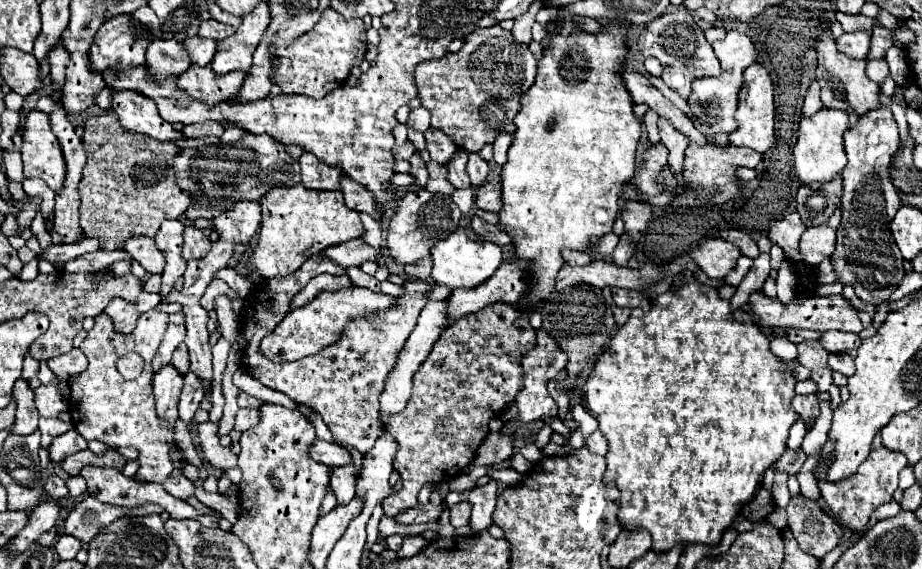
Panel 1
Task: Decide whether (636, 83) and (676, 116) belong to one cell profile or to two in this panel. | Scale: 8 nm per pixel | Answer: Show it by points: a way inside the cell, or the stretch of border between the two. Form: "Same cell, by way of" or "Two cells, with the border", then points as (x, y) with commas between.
Same cell, by way of (655, 97)

